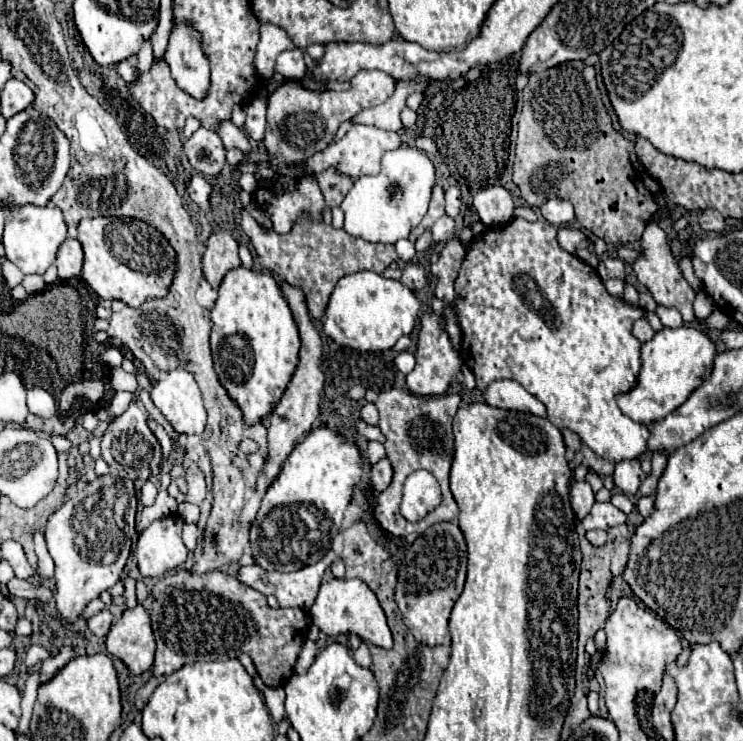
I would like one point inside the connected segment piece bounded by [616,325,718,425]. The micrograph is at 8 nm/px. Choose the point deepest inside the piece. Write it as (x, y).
(675, 361)

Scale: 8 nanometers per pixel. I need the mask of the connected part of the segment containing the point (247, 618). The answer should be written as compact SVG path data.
M186 569L172 571L154 585L152 597L150 615L158 645L156 677L170 675L186 663L224 661L248 653L262 681L268 687L282 687L292 675L310 627L310 617L304 609L272 609L260 591L220 571L204 575L194 575Z

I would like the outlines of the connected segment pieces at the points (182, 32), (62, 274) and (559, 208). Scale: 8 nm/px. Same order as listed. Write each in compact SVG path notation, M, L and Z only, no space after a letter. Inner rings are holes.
M174 23L166 47L166 61L180 89L196 99L206 95L210 85L210 67L200 47L200 33L184 23Z
M68 237L56 255L56 267L58 267L58 277L62 281L74 279L82 271L82 245L80 241Z
M548 199L548 201L540 207L540 211L542 211L542 217L544 217L548 223L556 225L556 227L574 221L574 207L572 207L572 203L566 201L566 199Z

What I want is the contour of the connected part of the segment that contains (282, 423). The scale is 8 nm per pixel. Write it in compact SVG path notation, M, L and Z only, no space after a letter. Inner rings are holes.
M288 283L282 285L282 293L284 293L284 297L286 297L290 309L292 309L294 321L298 325L302 347L300 347L298 367L296 367L296 371L294 371L294 375L292 375L292 379L290 379L290 383L288 383L282 399L278 401L272 419L268 421L268 457L266 457L266 465L264 465L264 477L266 477L268 485L278 475L282 463L286 461L286 457L290 455L290 451L294 449L294 445L298 441L302 441L310 433L310 429L314 427L314 423L318 421L318 417L320 417L320 393L322 393L322 387L324 387L324 373L320 369L322 339L320 339L316 327L310 321L304 293L298 287L288 285Z

